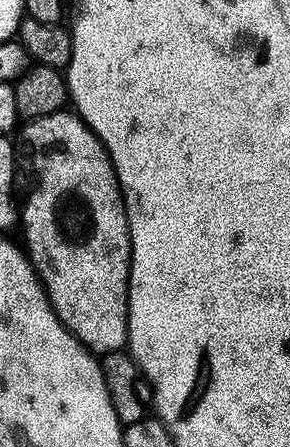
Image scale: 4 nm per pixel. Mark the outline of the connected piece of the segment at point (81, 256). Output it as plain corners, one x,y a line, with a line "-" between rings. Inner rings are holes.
68,109
56,110
51,116
26,121
24,126
20,134
22,133
22,140
29,145
29,150
33,153
33,174
37,179
33,182
33,191
30,192
29,199
23,202
19,222
23,230
25,226
26,243
24,242
24,245
27,247
33,269
37,271
37,277
40,278
41,285
45,288
45,294
48,296
50,304
53,305
53,310
59,316
59,320
87,349
97,356
104,356
120,350
129,341
129,221
113,162
105,150
105,145
97,139
95,132
91,132
91,128
76,112
70,112

